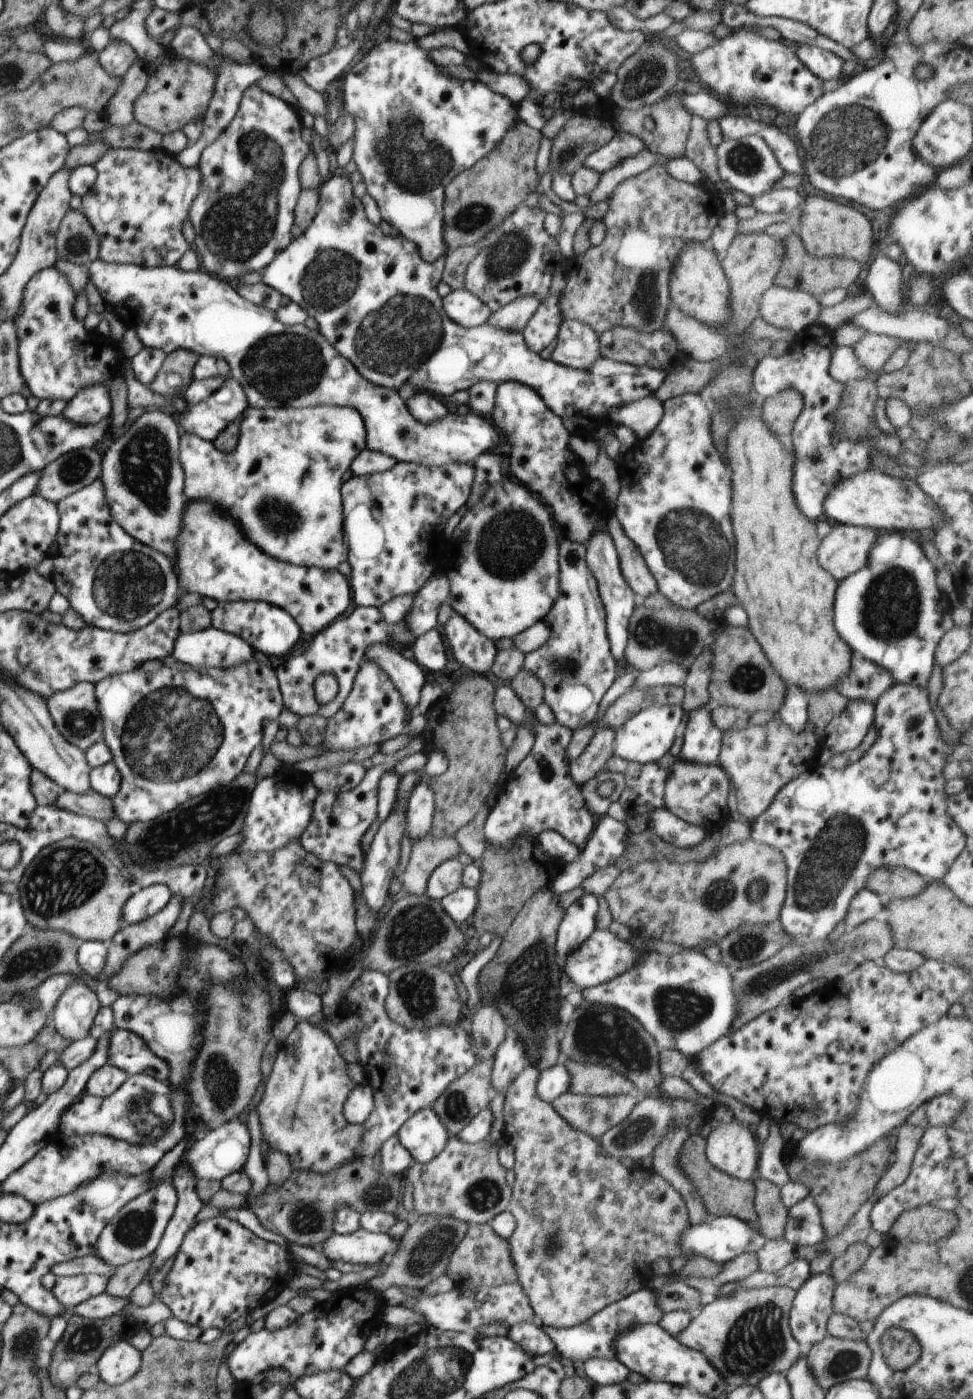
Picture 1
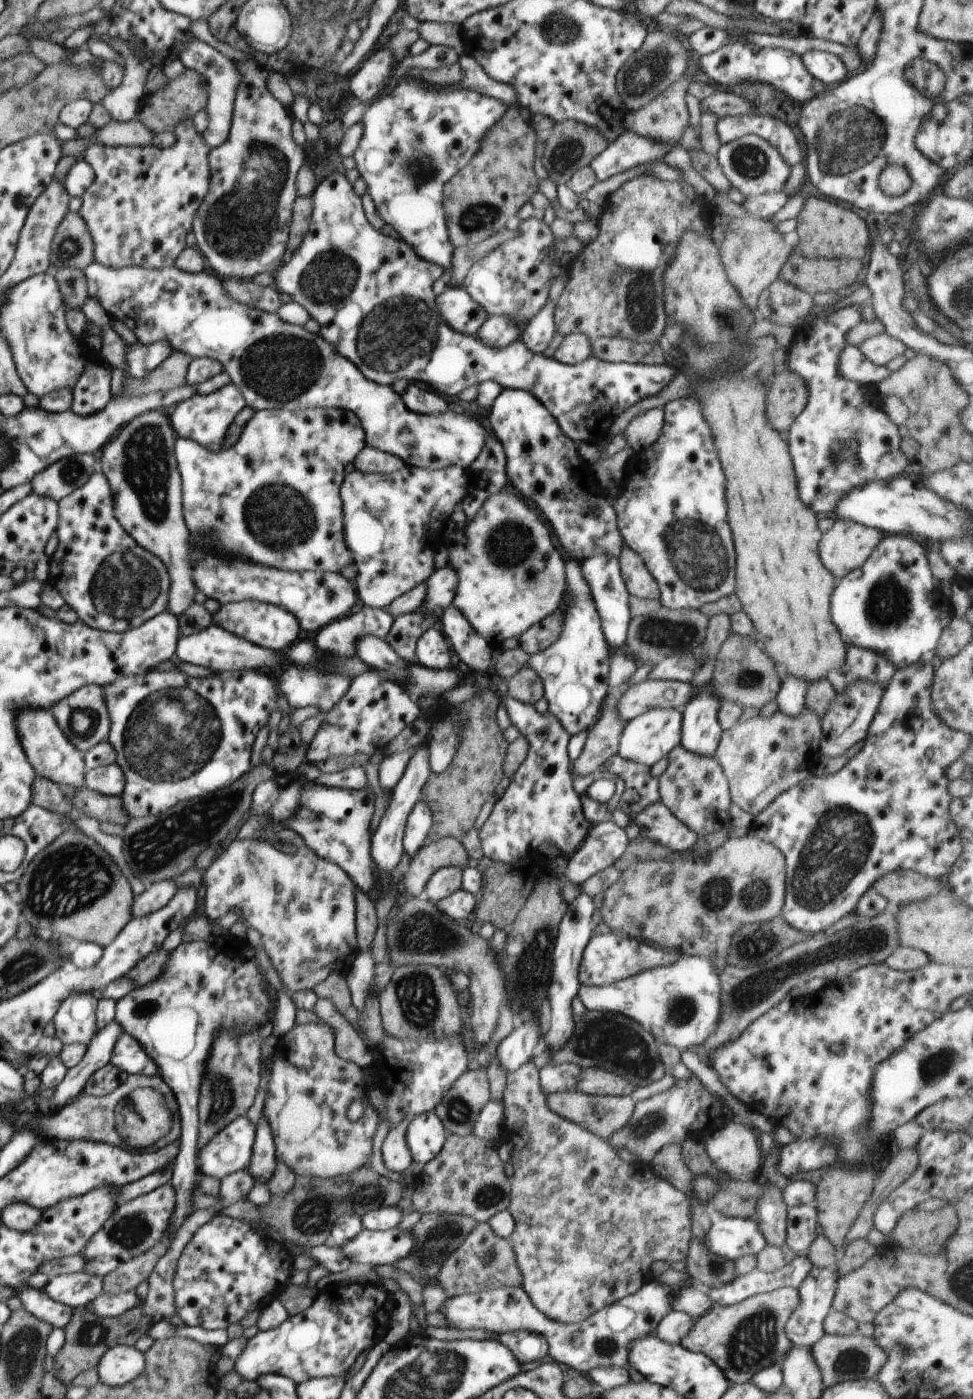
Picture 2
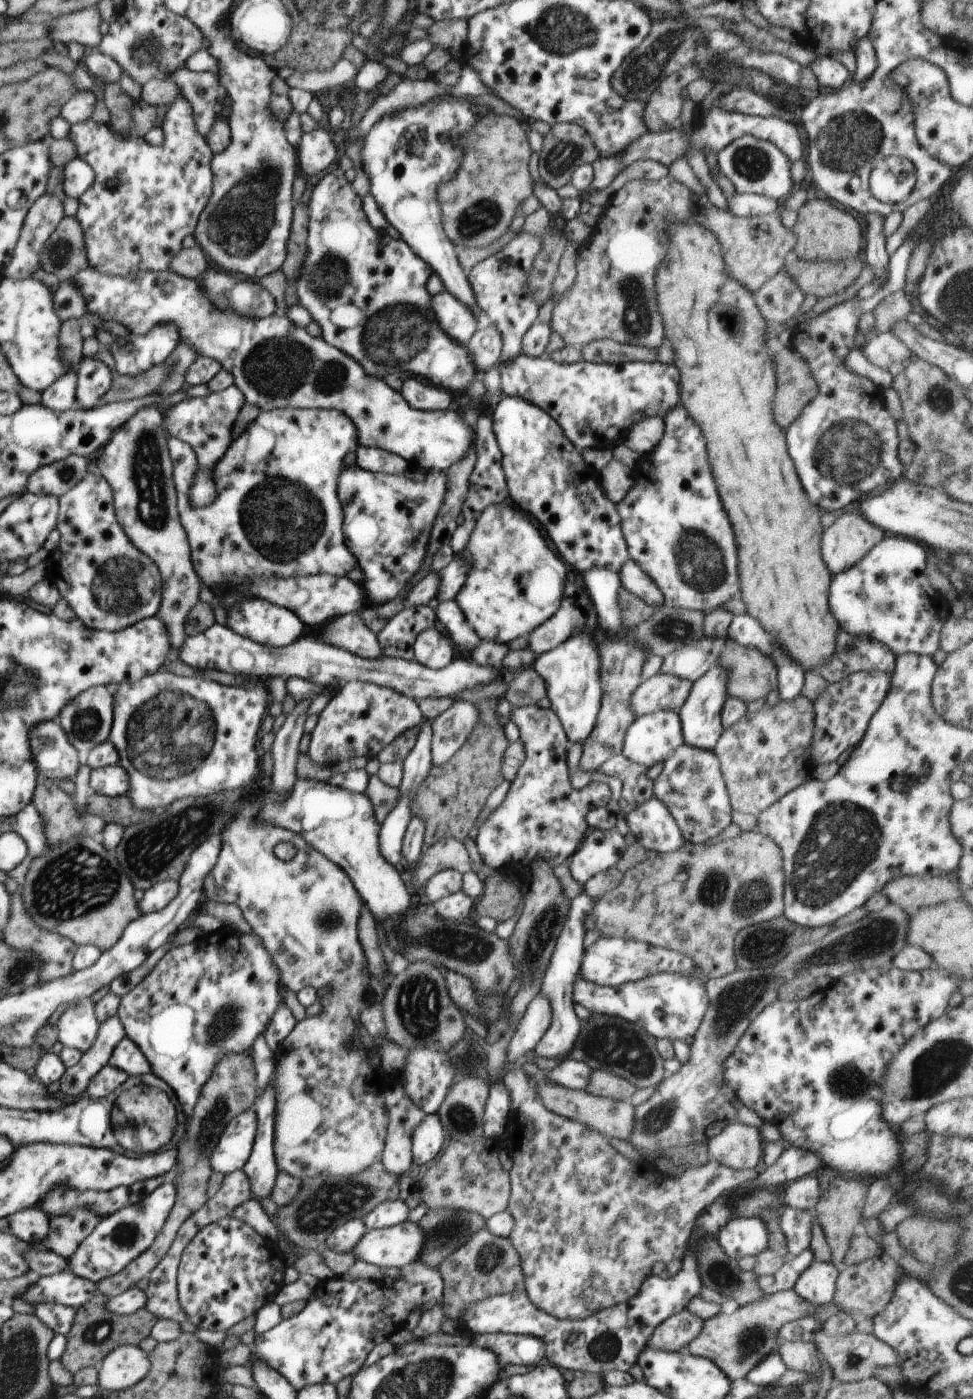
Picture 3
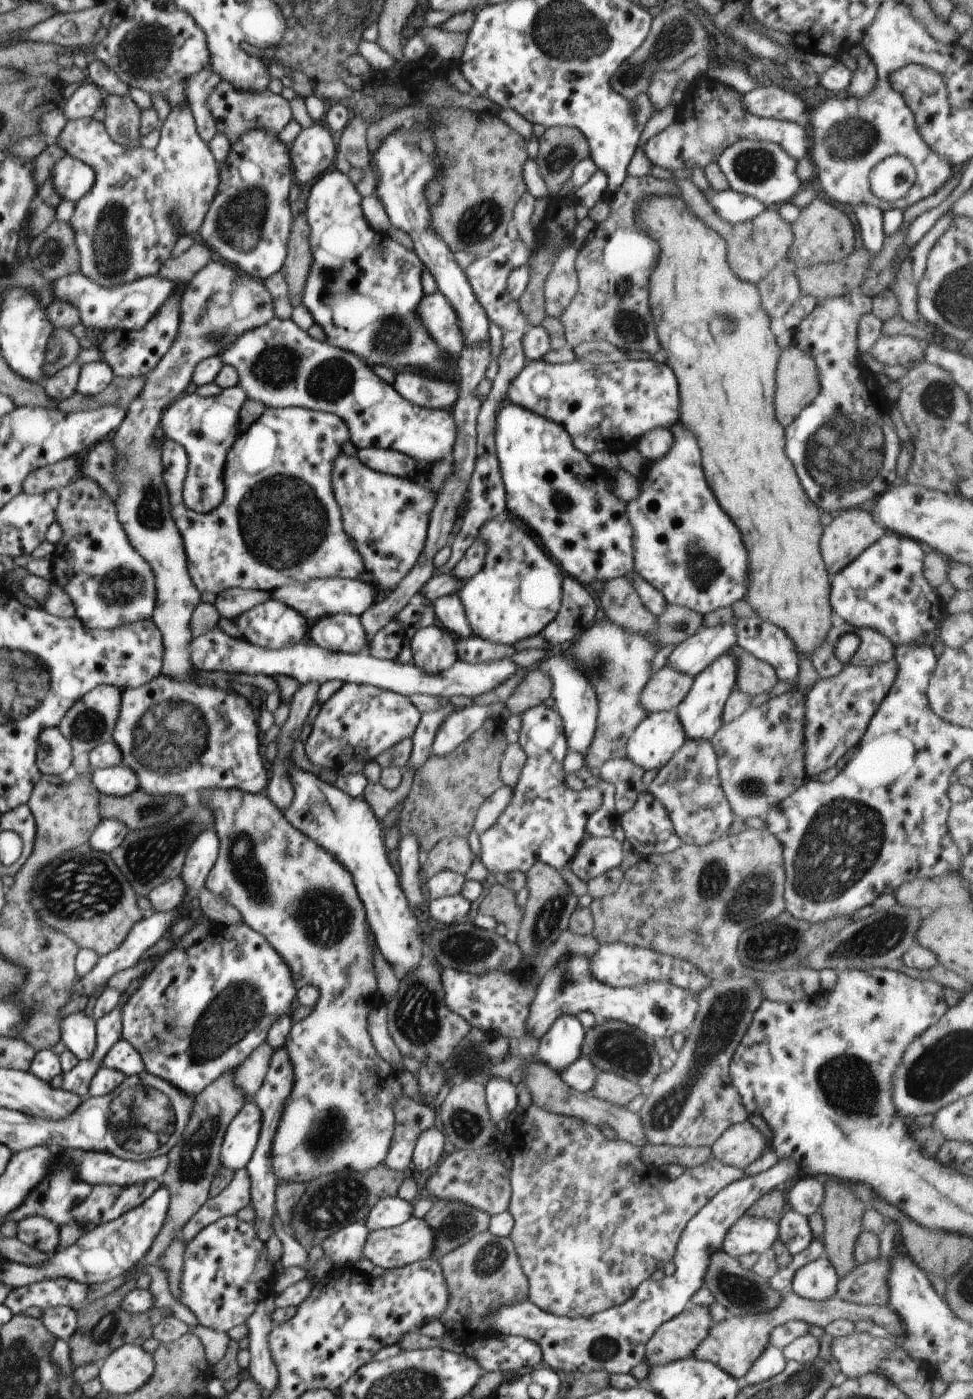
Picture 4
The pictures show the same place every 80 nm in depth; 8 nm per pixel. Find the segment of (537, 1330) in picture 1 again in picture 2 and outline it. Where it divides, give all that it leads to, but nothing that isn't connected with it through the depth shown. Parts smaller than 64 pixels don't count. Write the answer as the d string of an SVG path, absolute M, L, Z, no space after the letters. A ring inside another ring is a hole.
M530 1331L498 1333L493 1335L490 1340L501 1342L510 1348L521 1365L526 1362L548 1359L549 1344L547 1340L542 1335Z

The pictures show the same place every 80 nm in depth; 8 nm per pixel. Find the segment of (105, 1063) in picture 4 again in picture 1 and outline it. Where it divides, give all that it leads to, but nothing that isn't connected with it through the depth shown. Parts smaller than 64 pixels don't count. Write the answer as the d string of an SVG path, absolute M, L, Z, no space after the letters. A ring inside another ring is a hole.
M126 1029L112 1030L107 1064L121 1068L129 1076L146 1073L156 1080L169 1080L167 1062L156 1056L141 1036Z

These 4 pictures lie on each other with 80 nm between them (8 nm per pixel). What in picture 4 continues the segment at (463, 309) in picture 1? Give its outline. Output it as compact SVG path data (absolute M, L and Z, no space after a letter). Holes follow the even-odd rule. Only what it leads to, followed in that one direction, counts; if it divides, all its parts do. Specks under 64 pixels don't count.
M438 290L424 295L419 300L416 312L426 332L444 351L457 359L464 348L462 333L458 328L457 314L444 295Z

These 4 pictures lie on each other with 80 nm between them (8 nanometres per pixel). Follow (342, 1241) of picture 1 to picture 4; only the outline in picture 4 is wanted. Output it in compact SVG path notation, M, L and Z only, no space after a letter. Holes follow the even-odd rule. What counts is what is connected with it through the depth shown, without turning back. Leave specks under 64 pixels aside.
M410 1217L405 1223L391 1229L380 1229L369 1231L363 1256L378 1270L395 1269L418 1261L433 1258L435 1250L435 1240L433 1228L423 1219Z

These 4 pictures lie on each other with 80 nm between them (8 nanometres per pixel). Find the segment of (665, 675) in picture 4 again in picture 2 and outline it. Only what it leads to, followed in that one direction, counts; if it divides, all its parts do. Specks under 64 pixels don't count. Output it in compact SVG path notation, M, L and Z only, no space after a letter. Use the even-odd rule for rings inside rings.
M646 679L632 685L618 701L621 720L628 722L655 708L682 710L689 701L693 686L689 682L666 679Z

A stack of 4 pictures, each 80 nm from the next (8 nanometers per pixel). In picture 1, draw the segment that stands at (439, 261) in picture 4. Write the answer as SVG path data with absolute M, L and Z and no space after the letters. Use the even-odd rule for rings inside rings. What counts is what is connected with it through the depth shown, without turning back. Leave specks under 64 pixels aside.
M387 40L375 45L368 54L362 56L362 60L358 62L352 69L347 70L342 76L344 79L344 104L346 113L352 114L355 118L355 137L353 159L357 164L357 170L362 174L362 180L366 184L367 194L370 195L378 205L381 217L386 220L390 226L394 226L400 235L408 240L414 241L417 244L422 260L434 262L444 255L448 254L449 250L445 246L443 239L444 232L444 188L458 173L465 171L467 168L474 166L480 159L483 159L494 147L497 142L503 139L506 131L513 128L513 124L517 123L517 104L512 104L504 96L494 93L490 88L477 80L457 81L449 76L443 75L430 60L425 49L421 49L417 45L417 40L408 42L407 44L398 43L392 40Z

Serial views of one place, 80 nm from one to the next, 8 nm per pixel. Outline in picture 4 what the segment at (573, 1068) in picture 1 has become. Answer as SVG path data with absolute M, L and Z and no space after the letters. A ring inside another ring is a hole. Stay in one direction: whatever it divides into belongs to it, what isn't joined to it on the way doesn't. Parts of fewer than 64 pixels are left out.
M599 1071L593 1090L590 1091L596 1098L618 1107L626 1107L628 1102L644 1092L638 1083L610 1071Z

